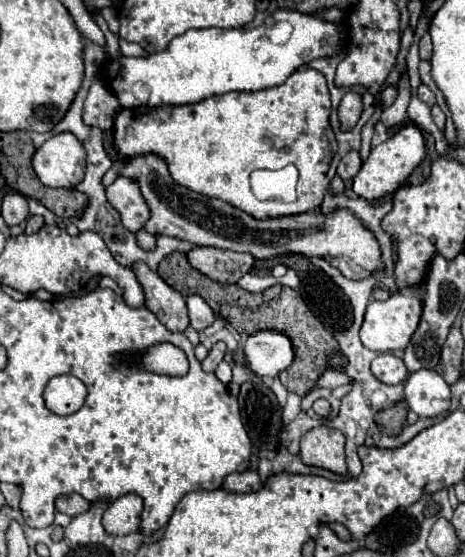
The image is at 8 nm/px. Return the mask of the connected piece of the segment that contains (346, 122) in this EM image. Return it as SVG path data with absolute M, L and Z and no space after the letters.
M349 91L341 103L339 103L339 123L341 123L341 131L351 131L359 117L361 117L361 95L355 91Z

